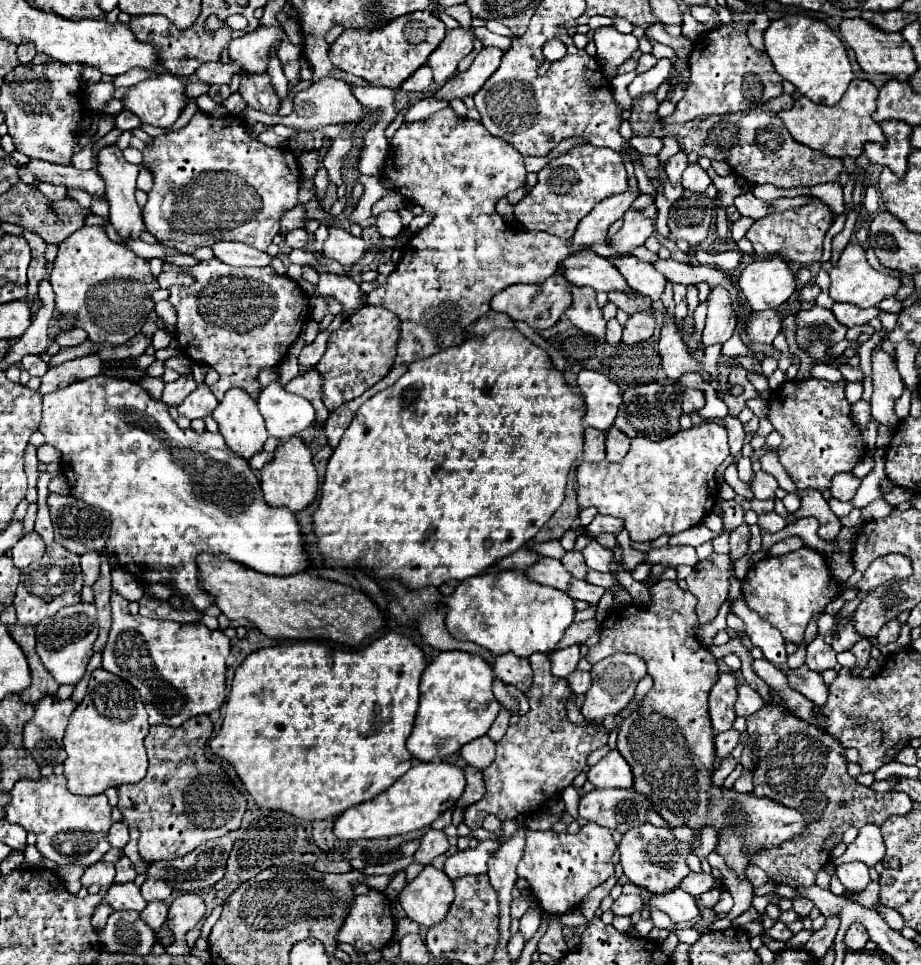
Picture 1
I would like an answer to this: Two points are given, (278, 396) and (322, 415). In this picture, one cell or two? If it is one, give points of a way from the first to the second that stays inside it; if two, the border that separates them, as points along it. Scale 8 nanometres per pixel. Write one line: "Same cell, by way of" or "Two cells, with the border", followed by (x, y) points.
Two cells, with the border (285, 387), (286, 391), (302, 396), (304, 399), (307, 399), (312, 404), (312, 407), (314, 407), (315, 409), (315, 423)

